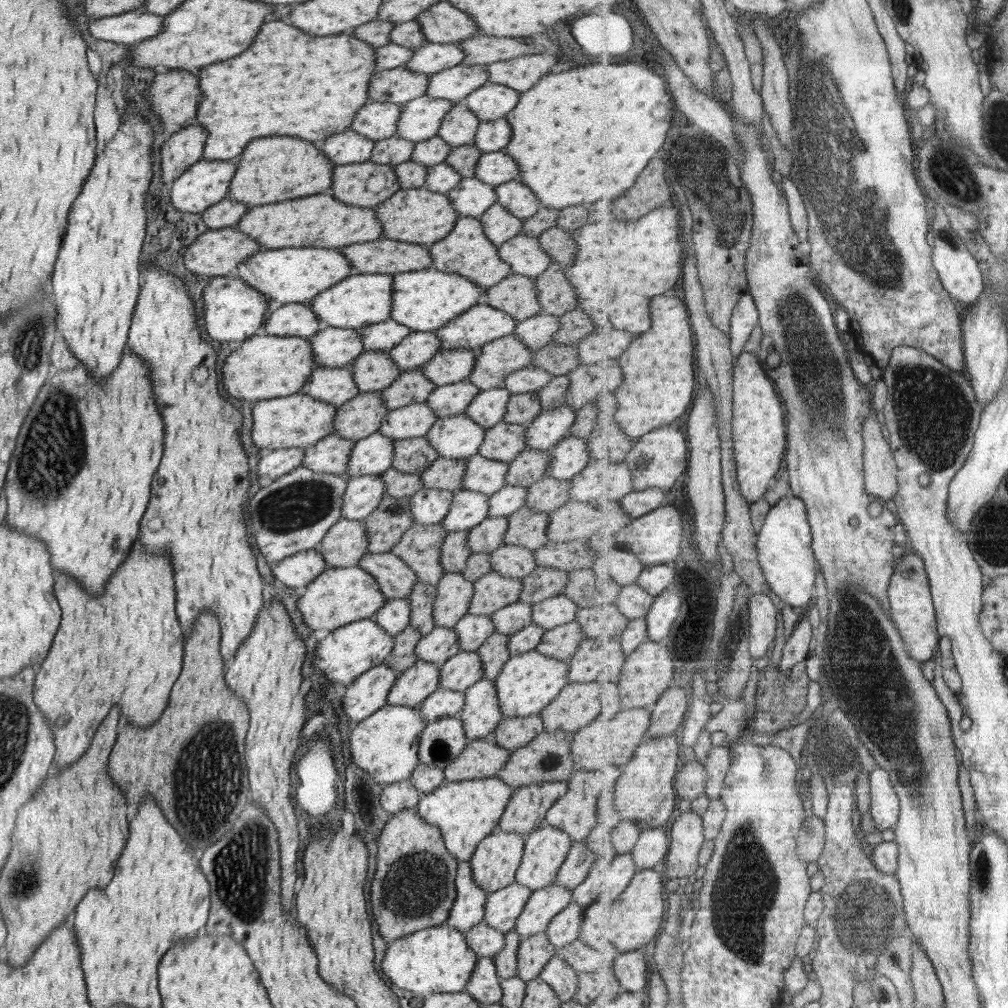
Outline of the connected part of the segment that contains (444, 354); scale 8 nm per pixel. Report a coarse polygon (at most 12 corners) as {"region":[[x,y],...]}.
{"region":[[440,350],[418,370],[436,387],[463,382],[477,352]]}

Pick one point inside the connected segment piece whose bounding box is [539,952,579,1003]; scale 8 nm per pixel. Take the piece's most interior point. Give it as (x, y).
(557, 973)

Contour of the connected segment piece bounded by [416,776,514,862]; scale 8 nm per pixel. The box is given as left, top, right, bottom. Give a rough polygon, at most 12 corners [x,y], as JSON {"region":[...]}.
{"region":[[497,776],[448,781],[416,811],[469,862],[513,791]]}

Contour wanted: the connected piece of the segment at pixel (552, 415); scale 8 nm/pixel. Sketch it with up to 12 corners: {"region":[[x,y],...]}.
{"region":[[544,409],[527,427],[528,448],[550,450],[569,435],[576,412]]}

